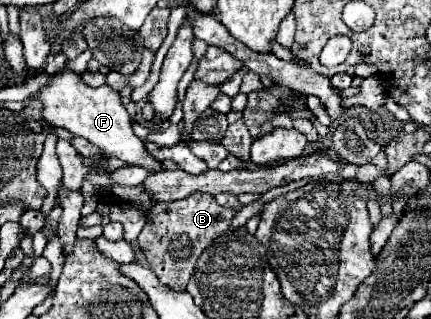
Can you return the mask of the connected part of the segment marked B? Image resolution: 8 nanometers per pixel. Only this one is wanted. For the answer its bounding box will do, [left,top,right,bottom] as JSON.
[140,194,238,290]

